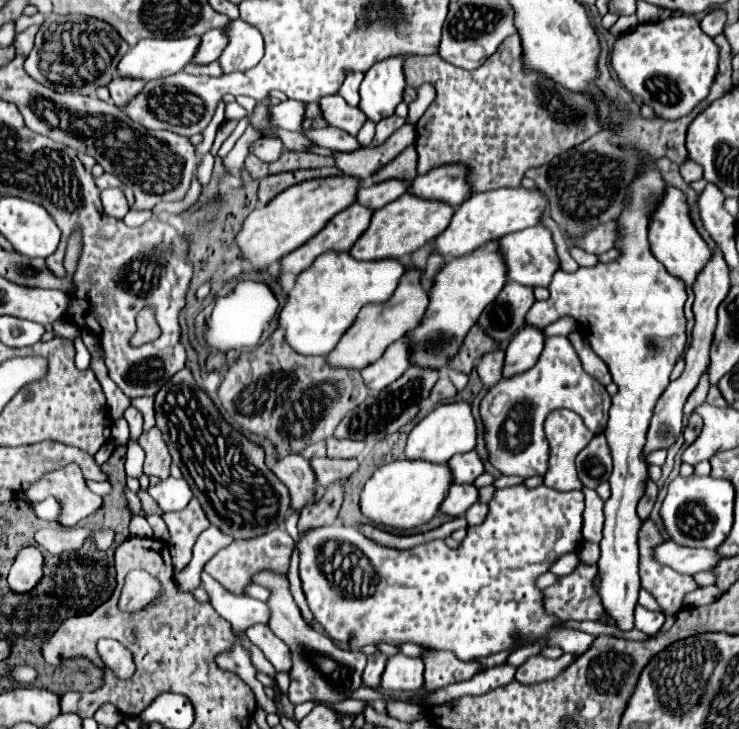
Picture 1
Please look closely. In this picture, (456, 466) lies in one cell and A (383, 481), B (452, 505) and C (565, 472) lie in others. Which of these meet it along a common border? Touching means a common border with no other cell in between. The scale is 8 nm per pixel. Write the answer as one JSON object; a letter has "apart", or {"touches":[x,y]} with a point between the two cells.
{"A":{"touches":[450,472]},"B":{"touches":[461,483]},"C":"apart"}

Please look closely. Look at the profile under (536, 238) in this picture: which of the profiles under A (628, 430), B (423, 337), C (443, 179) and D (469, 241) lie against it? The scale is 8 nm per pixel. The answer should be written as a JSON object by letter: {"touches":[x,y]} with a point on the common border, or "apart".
{"A":{"touches":[552,275]},"B":{"touches":[502,260]},"C":"apart","D":{"touches":[518,231]}}

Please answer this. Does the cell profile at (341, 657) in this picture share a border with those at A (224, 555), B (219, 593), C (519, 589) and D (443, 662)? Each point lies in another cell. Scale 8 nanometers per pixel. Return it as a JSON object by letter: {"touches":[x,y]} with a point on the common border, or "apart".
{"A":{"touches":[270,570]},"B":{"touches":[268,611]},"C":{"touches":[335,642]},"D":"apart"}

